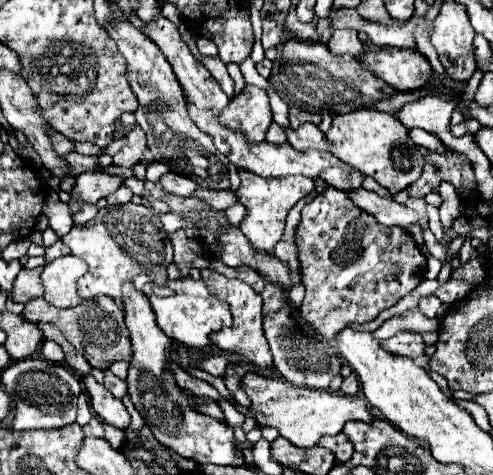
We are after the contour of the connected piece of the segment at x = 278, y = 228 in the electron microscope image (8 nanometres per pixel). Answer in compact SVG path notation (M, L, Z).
M239 170L241 186L237 190L239 202L247 208L247 216L241 220L241 232L249 238L253 248L261 252L273 252L275 244L281 240L285 230L285 218L289 210L297 204L299 198L313 192L313 180L305 176L287 176L287 178L261 178L253 172Z

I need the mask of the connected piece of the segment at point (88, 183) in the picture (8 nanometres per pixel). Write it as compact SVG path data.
M83 172L77 176L77 182L71 190L69 210L71 216L81 212L83 204L97 204L101 198L107 198L111 192L115 192L121 186L119 176L109 176L105 172Z

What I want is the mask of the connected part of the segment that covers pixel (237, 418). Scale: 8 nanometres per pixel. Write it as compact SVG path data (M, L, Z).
M221 398L218 404L223 410L226 423L233 428L235 438L240 440L241 443L244 443L246 439L246 435L242 430L242 425L245 420L244 415L224 398Z

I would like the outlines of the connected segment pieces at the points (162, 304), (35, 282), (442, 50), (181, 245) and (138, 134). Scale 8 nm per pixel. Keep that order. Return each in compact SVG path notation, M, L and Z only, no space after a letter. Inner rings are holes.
M179 278L179 280L171 280L169 288L175 290L173 296L169 298L157 298L151 292L151 286L145 284L143 292L145 296L151 300L153 312L157 316L157 324L159 328L177 342L187 344L189 348L207 348L211 346L211 332L221 330L223 326L231 324L231 312L229 312L229 304L225 304L225 300L217 300L217 296L213 296L209 292L209 286L203 280L193 280L193 278Z
M35 268L35 270L21 270L15 284L13 284L13 300L15 302L29 302L33 298L41 298L43 296L43 284L41 284L41 274L43 268Z
M443 2L431 36L431 44L439 52L439 60L443 62L449 78L457 82L467 82L477 68L473 56L475 32L467 16L469 14L463 4Z
M177 230L175 234L171 234L171 242L175 248L175 264L183 276L187 276L191 268L213 268L229 278L233 278L237 272L237 270L221 264L217 258L211 258L199 240L187 238L185 230Z
M137 124L137 126L131 126L125 134L123 134L123 148L113 156L113 164L115 166L125 166L125 168L133 168L141 156L145 154L147 150L147 140L145 140L145 132L143 128Z

